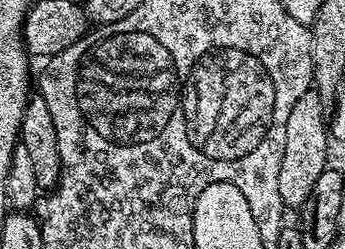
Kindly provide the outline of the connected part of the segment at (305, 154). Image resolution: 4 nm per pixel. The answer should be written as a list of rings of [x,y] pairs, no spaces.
[[[314,90],[301,94],[289,114],[289,123],[285,125],[285,154],[281,154],[281,174],[277,174],[277,190],[281,194],[281,202],[288,209],[297,210],[303,205],[305,198],[309,198],[317,178],[321,178],[321,174],[329,167],[327,140],[329,141],[328,109]]]

